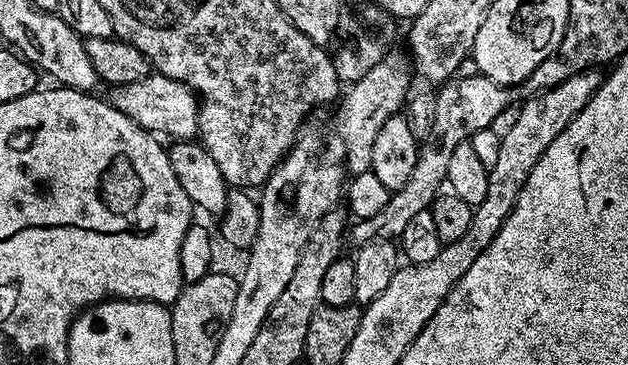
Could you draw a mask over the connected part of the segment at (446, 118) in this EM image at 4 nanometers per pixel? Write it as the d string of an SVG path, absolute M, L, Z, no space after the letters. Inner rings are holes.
M479 71L471 72L457 75L437 88L440 90L434 93L432 119L419 142L410 179L406 179L406 183L402 183L402 187L389 196L386 207L382 207L378 215L361 217L351 222L350 241L352 237L353 246L365 245L378 237L399 239L403 235L406 223L410 222L418 211L431 209L432 200L442 192L442 182L448 176L450 155L454 152L454 147L458 147L460 141L471 139L474 131L495 126L496 117L498 121L504 108L517 100L517 90L513 86L500 85Z

